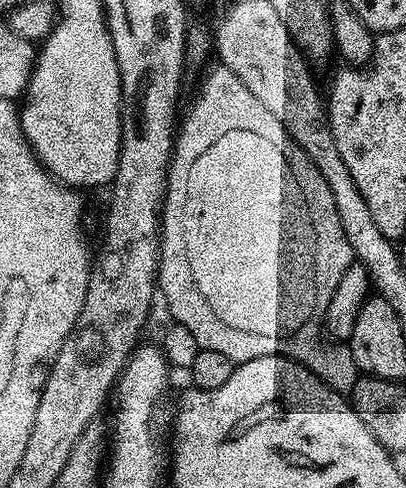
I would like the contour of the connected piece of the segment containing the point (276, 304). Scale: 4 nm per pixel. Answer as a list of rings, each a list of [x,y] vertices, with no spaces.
[[[216,65],[216,68],[205,77],[200,83],[200,92],[196,95],[196,100],[192,103],[192,108],[188,111],[188,116],[182,119],[182,135],[184,131],[184,139],[177,138],[174,143],[174,154],[168,169],[168,189],[166,192],[166,210],[162,215],[162,234],[160,236],[160,274],[158,276],[158,291],[161,296],[165,295],[164,303],[168,306],[168,311],[174,317],[175,322],[184,323],[186,329],[190,329],[194,341],[198,341],[201,349],[214,349],[214,353],[222,353],[225,357],[230,357],[230,361],[234,364],[242,364],[251,359],[257,359],[263,355],[282,355],[285,359],[294,359],[298,363],[304,364],[308,370],[312,371],[324,383],[334,391],[341,393],[351,392],[352,386],[356,384],[358,378],[358,368],[352,359],[351,350],[344,345],[329,345],[322,338],[322,324],[324,314],[328,312],[330,305],[330,297],[334,297],[334,289],[338,289],[338,281],[342,281],[342,273],[346,273],[346,269],[352,262],[354,256],[350,241],[346,241],[346,233],[342,229],[342,221],[338,221],[338,213],[334,209],[334,193],[330,193],[330,189],[326,185],[326,181],[320,178],[320,174],[315,171],[310,161],[310,157],[306,157],[306,153],[297,143],[289,138],[288,134],[281,128],[278,117],[274,117],[274,113],[270,113],[270,109],[266,109],[266,105],[262,105],[262,101],[258,101],[258,97],[254,97],[254,93],[250,93],[250,89],[246,89],[246,85],[242,85],[242,81],[238,81],[238,77],[234,77],[234,73],[230,73],[230,69],[226,69],[223,65]]]

